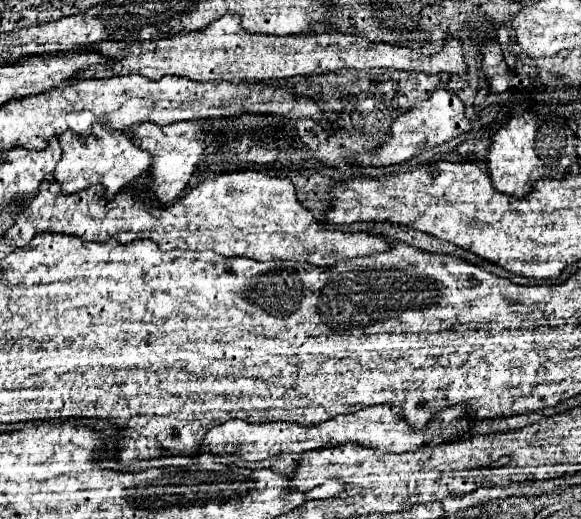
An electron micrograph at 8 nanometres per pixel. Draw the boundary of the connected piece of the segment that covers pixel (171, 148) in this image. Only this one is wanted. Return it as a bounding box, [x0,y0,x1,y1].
[132,121,204,205]

